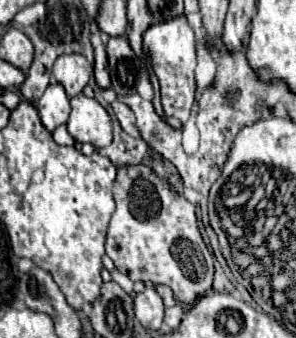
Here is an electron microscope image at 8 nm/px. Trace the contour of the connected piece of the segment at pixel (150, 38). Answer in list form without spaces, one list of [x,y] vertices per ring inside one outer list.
[[[174,17],[170,21],[154,23],[144,31],[144,41],[142,49],[148,57],[148,63],[152,71],[156,73],[160,81],[160,93],[162,93],[162,107],[164,107],[164,121],[172,129],[182,129],[186,121],[190,119],[194,101],[196,101],[196,79],[194,79],[194,69],[196,69],[196,41],[194,41],[194,31],[188,25],[186,17]]]

